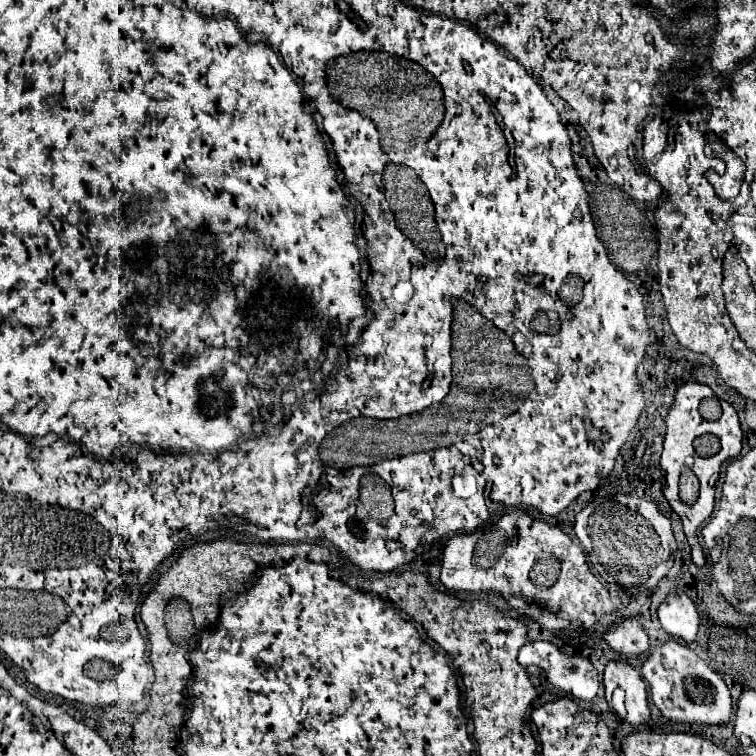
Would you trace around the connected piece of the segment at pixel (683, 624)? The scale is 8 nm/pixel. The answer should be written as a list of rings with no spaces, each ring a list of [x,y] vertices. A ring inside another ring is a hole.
[[[671,592],[657,610],[659,622],[667,634],[679,638],[685,644],[697,640],[699,612],[695,604],[683,592]]]

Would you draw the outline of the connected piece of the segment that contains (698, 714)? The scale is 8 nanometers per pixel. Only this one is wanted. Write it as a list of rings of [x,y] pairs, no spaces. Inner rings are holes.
[[[675,640],[655,648],[641,670],[651,686],[651,700],[667,720],[697,726],[723,726],[733,718],[733,702],[725,680],[713,672],[693,650]]]

